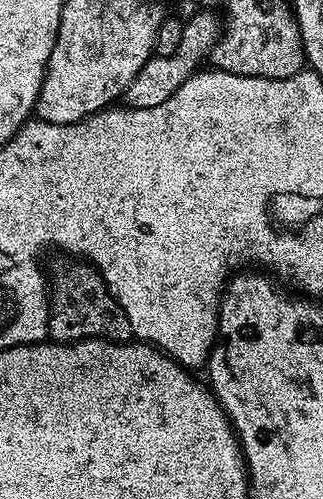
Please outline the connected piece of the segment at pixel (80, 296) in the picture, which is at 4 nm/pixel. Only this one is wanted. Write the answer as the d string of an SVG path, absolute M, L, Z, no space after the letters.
M84 261L60 271L50 283L48 309L48 339L57 343L76 343L79 339L103 337L124 341L132 335L132 326L126 313L108 289L103 275Z

